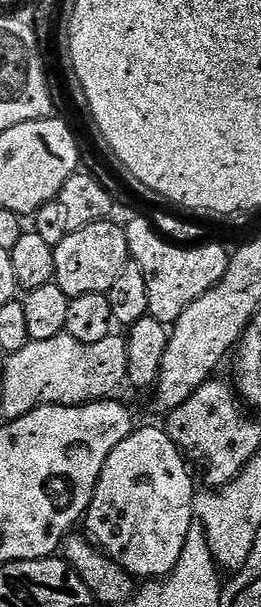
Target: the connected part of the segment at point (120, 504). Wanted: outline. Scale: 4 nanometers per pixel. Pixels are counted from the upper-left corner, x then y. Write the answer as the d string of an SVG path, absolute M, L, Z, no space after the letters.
M138 426L111 449L111 457L107 457L103 473L99 473L91 505L83 520L88 538L137 581L160 581L173 572L175 565L179 565L183 545L187 545L187 533L193 524L195 490L189 476L190 464L171 441L168 431L157 427Z

